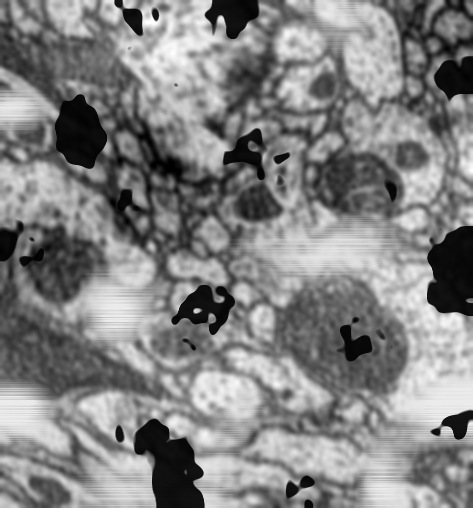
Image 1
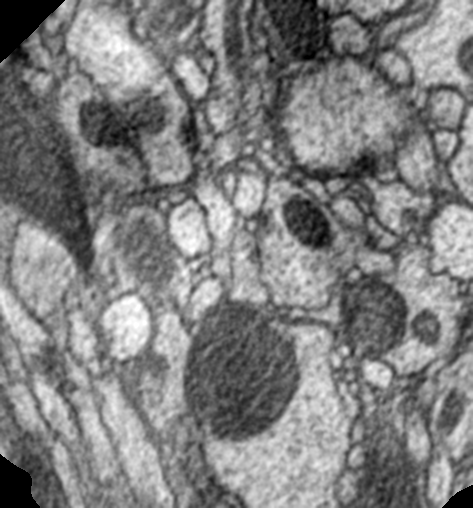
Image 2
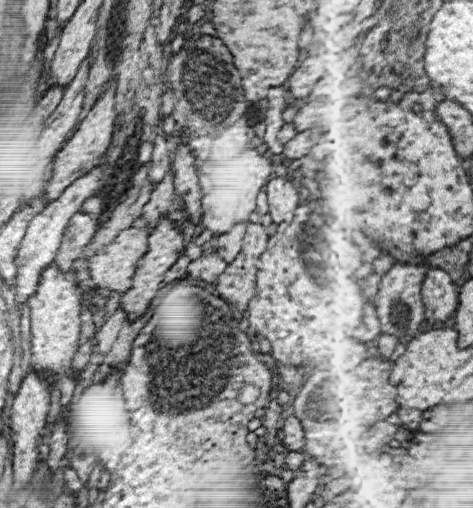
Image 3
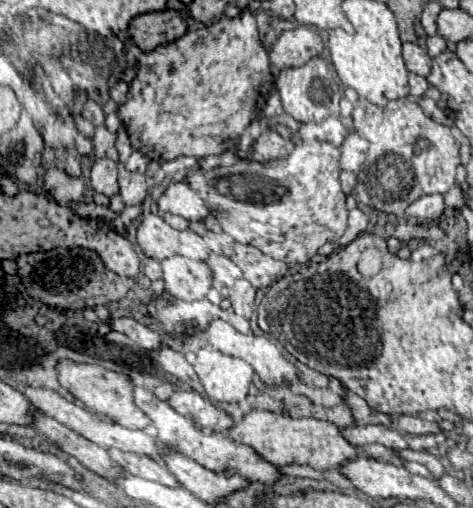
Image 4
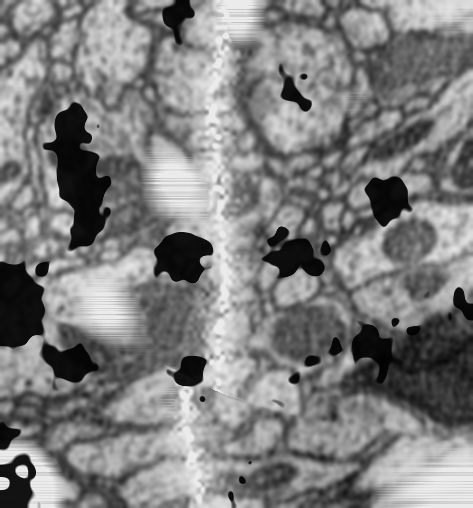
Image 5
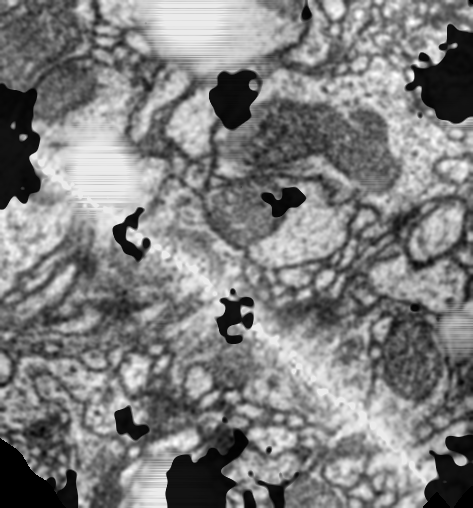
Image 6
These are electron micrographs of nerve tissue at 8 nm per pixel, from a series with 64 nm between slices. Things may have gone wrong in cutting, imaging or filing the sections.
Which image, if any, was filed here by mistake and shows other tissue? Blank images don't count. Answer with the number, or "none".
6

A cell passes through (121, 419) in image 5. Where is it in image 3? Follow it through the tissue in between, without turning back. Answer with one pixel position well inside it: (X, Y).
(165, 248)

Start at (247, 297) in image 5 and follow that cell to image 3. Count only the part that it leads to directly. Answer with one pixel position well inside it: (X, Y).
(228, 247)

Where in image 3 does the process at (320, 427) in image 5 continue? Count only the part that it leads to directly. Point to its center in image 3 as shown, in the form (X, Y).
(90, 141)

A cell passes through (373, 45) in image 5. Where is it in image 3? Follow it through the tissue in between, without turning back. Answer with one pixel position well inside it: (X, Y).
(466, 138)

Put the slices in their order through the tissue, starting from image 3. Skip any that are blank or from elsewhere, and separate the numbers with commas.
3, 4, 1, 2, 5

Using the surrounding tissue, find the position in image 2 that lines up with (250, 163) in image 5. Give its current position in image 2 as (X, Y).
(317, 192)

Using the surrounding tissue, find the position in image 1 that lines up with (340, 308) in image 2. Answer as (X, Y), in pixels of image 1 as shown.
(325, 207)

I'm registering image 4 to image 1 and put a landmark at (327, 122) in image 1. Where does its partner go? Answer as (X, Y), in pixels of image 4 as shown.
(339, 129)

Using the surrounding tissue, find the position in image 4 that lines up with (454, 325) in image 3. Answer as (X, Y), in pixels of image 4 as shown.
(330, 31)

